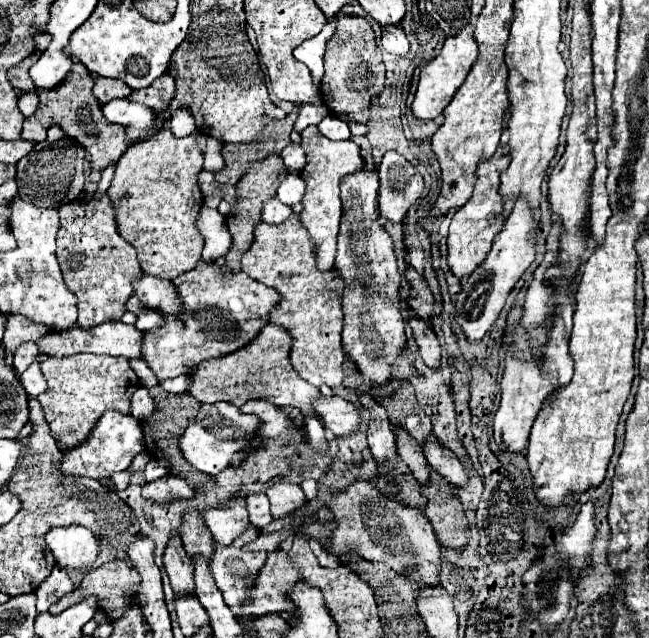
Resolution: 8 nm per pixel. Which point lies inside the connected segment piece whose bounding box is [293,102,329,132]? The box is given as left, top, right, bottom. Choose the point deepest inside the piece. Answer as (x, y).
(313, 114)

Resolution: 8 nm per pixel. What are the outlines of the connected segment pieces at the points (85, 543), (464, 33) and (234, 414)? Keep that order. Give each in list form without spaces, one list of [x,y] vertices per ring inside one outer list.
[[[83,526],[55,528],[47,534],[47,546],[51,548],[57,566],[65,570],[91,570],[99,554],[99,542]]]
[[[471,22],[461,26],[461,30],[457,30],[455,34],[451,34],[445,40],[441,54],[423,68],[421,78],[419,78],[419,86],[417,86],[417,94],[415,94],[415,100],[411,106],[413,114],[417,118],[423,118],[423,120],[437,118],[443,112],[443,108],[451,102],[457,88],[463,84],[467,72],[471,70],[471,66],[477,58],[477,42],[473,38],[473,30],[475,30],[475,26]]]
[[[215,402],[215,404],[203,404],[195,422],[189,424],[181,436],[181,450],[183,456],[203,474],[217,476],[223,472],[231,460],[233,454],[245,450],[253,438],[257,436],[259,428],[263,426],[263,420],[257,414],[243,414],[235,404],[231,402]]]

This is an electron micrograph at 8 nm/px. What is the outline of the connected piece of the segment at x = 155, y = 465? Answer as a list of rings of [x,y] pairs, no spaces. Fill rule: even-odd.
[[[149,462],[147,468],[145,468],[145,480],[153,482],[153,480],[161,478],[163,474],[167,474],[167,472],[169,472],[169,468],[167,468],[165,462]]]

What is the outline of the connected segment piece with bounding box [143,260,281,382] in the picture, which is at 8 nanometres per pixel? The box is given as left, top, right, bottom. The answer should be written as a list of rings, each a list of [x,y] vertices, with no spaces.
[[[203,260],[197,264],[197,268],[175,278],[173,284],[177,286],[183,298],[183,306],[187,314],[183,314],[183,318],[167,318],[165,326],[147,332],[147,342],[143,346],[143,360],[155,372],[159,382],[181,376],[181,374],[193,374],[201,362],[223,358],[227,354],[241,350],[243,346],[247,346],[259,336],[259,332],[269,324],[269,312],[281,302],[281,296],[275,288],[265,286],[243,272],[231,274],[231,270],[227,270],[225,266],[219,268],[217,264],[203,262]]]

